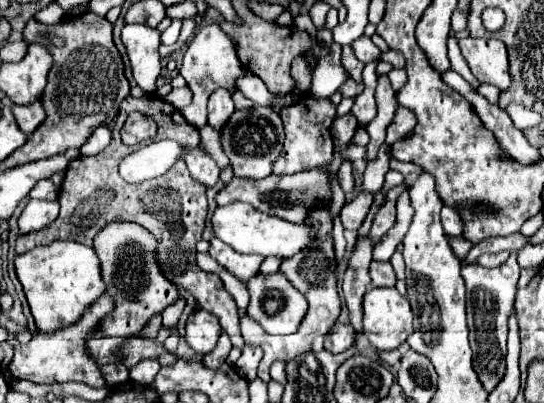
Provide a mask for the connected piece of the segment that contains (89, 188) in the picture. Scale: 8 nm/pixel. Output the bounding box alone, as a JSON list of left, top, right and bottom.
[16,93,244,349]

